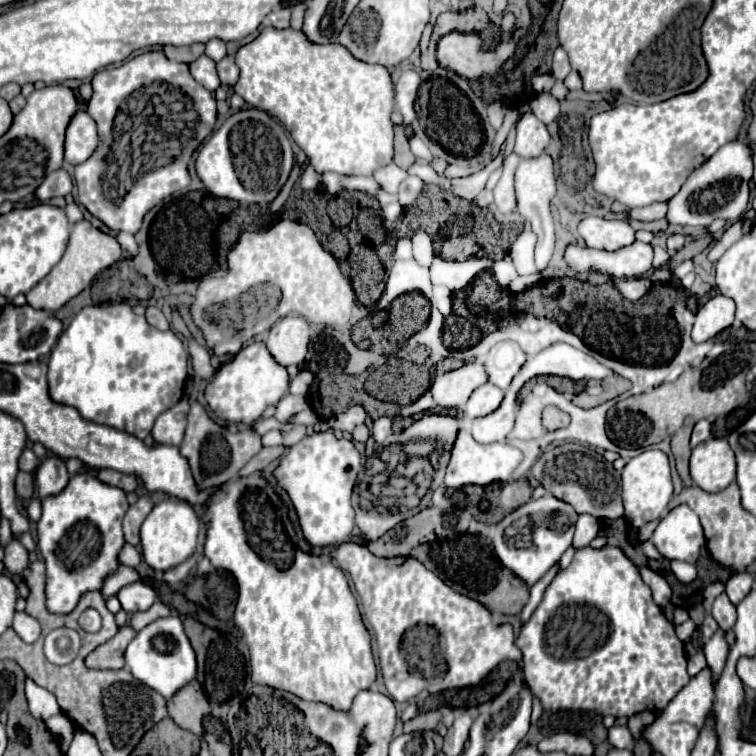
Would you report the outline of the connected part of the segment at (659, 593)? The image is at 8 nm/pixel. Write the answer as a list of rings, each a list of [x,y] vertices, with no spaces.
[[[641,568],[639,574],[641,574],[643,582],[651,588],[653,600],[655,600],[659,606],[665,606],[665,604],[671,600],[671,588],[669,588],[667,580],[665,580],[661,574],[653,572],[651,568]]]

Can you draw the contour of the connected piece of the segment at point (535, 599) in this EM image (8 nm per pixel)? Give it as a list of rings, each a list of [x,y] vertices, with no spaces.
[[[553,566],[533,588],[531,588],[531,598],[529,598],[529,602],[525,604],[525,608],[523,608],[523,612],[521,612],[521,624],[525,624],[529,618],[531,618],[531,614],[535,612],[535,608],[539,606],[539,602],[541,602],[541,598],[543,598],[543,592],[545,592],[545,588],[551,584],[551,580],[555,578],[555,574],[557,574],[557,566]]]

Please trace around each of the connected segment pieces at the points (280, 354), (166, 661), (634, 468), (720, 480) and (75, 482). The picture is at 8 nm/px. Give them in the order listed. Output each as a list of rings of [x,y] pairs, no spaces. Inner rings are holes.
[[[287,316],[269,330],[265,344],[277,364],[301,364],[309,346],[309,326],[301,316]]]
[[[167,616],[161,620],[155,620],[153,624],[145,626],[141,632],[137,632],[135,640],[129,644],[125,652],[125,662],[131,674],[141,680],[145,686],[159,692],[165,700],[169,700],[177,690],[187,686],[195,674],[197,674],[197,662],[195,652],[189,644],[189,638],[183,630],[183,622],[179,616]],[[155,640],[161,640],[161,646],[153,646]]]
[[[645,450],[643,454],[631,458],[623,468],[621,476],[621,498],[625,506],[625,520],[639,528],[651,520],[659,520],[673,496],[673,482],[669,472],[669,458],[661,450]]]
[[[711,438],[693,450],[691,478],[705,492],[721,492],[735,480],[735,456],[725,438]]]
[[[87,472],[71,476],[61,494],[43,500],[43,516],[37,522],[37,546],[47,566],[45,598],[49,612],[73,612],[85,592],[101,590],[105,578],[117,572],[121,566],[119,552],[125,546],[121,520],[127,508],[127,496],[121,488],[101,484]]]

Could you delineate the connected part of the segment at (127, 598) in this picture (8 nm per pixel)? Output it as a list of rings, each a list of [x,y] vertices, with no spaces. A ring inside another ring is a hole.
[[[137,582],[137,584],[129,584],[129,588],[121,588],[117,598],[121,600],[123,610],[133,614],[139,610],[149,610],[157,602],[157,592],[149,584]]]

